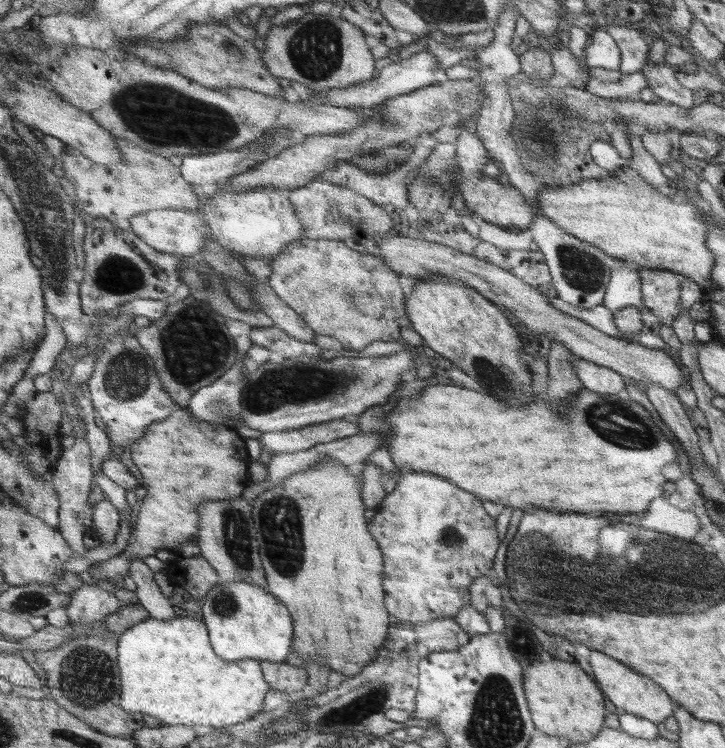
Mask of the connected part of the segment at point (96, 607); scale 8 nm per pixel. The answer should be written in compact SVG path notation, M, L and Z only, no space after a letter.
M83 584L75 591L67 612L71 624L88 624L102 621L124 606L124 601L115 592L106 591L98 585Z

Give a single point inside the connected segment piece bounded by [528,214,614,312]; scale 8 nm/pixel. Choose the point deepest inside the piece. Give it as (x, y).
(580, 272)

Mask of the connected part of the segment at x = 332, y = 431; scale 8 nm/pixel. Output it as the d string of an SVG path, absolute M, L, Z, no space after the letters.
M349 415L333 421L324 421L292 431L263 432L262 445L276 452L300 452L316 444L335 441L344 437L357 435L360 428L356 423L358 415Z

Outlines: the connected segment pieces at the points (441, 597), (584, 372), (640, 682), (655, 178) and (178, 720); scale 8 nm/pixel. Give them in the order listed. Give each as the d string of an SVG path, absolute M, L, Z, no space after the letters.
M408 472L402 476L394 490L383 498L369 529L384 555L382 583L385 586L386 610L390 610L397 622L412 625L440 617L456 618L456 613L470 603L472 582L492 568L492 558L500 544L496 524L484 512L480 498L458 488L448 478L430 472Z
M580 359L572 362L584 389L604 394L614 394L625 389L626 378L611 368Z
M594 649L590 651L590 665L594 678L601 684L601 689L605 692L606 697L610 698L610 705L613 708L622 708L629 714L642 716L656 724L673 717L678 704L670 699L664 688L653 682L645 674L634 671L626 663L622 663L622 661L610 657L609 654Z
M630 134L630 146L632 150L632 169L638 171L644 181L653 187L658 188L658 192L670 197L677 193L677 190L669 186L668 178L662 173L661 164L644 148L639 135Z
M193 617L148 620L126 631L119 645L119 660L123 677L123 706L131 714L146 714L160 720L164 725L210 725L223 727L248 721L263 710L264 698L271 690L264 678L261 664L252 658L224 661L214 653L209 640L209 629L204 620Z

